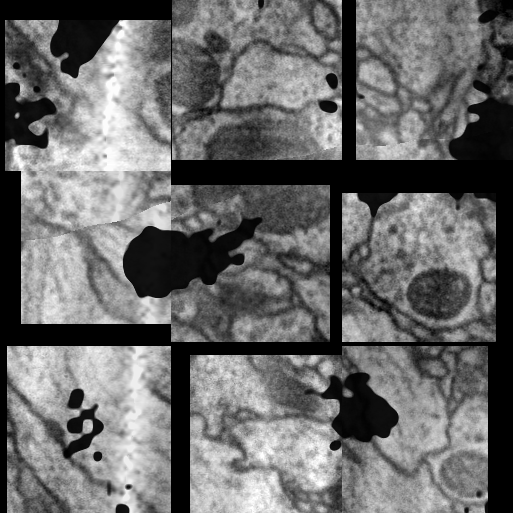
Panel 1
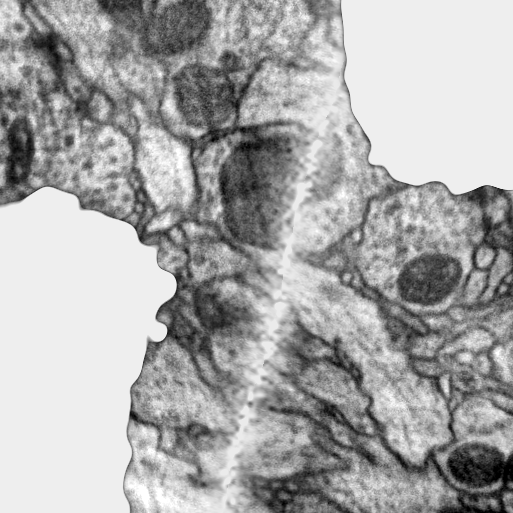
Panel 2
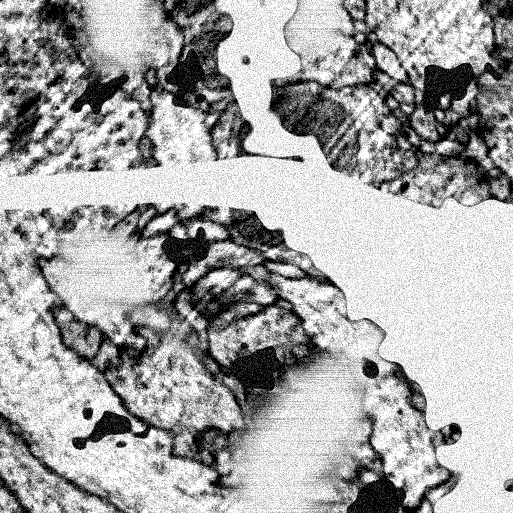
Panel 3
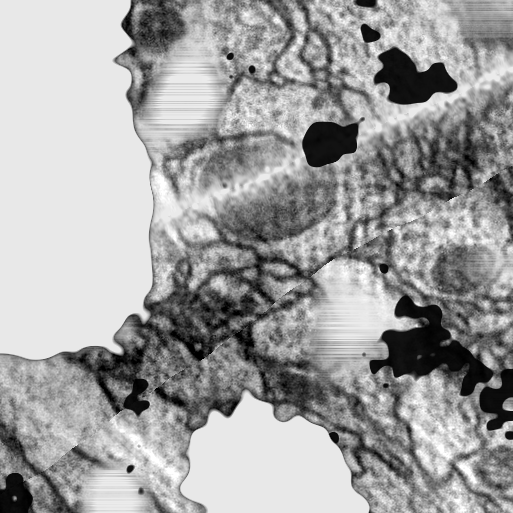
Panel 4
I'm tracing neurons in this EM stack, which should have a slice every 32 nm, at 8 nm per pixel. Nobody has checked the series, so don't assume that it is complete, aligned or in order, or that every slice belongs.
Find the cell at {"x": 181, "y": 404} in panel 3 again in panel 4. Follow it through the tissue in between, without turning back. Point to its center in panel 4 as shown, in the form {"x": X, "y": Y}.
{"x": 208, "y": 366}

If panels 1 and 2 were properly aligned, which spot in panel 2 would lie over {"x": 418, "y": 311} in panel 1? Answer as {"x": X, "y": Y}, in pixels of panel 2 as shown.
{"x": 407, "y": 298}

